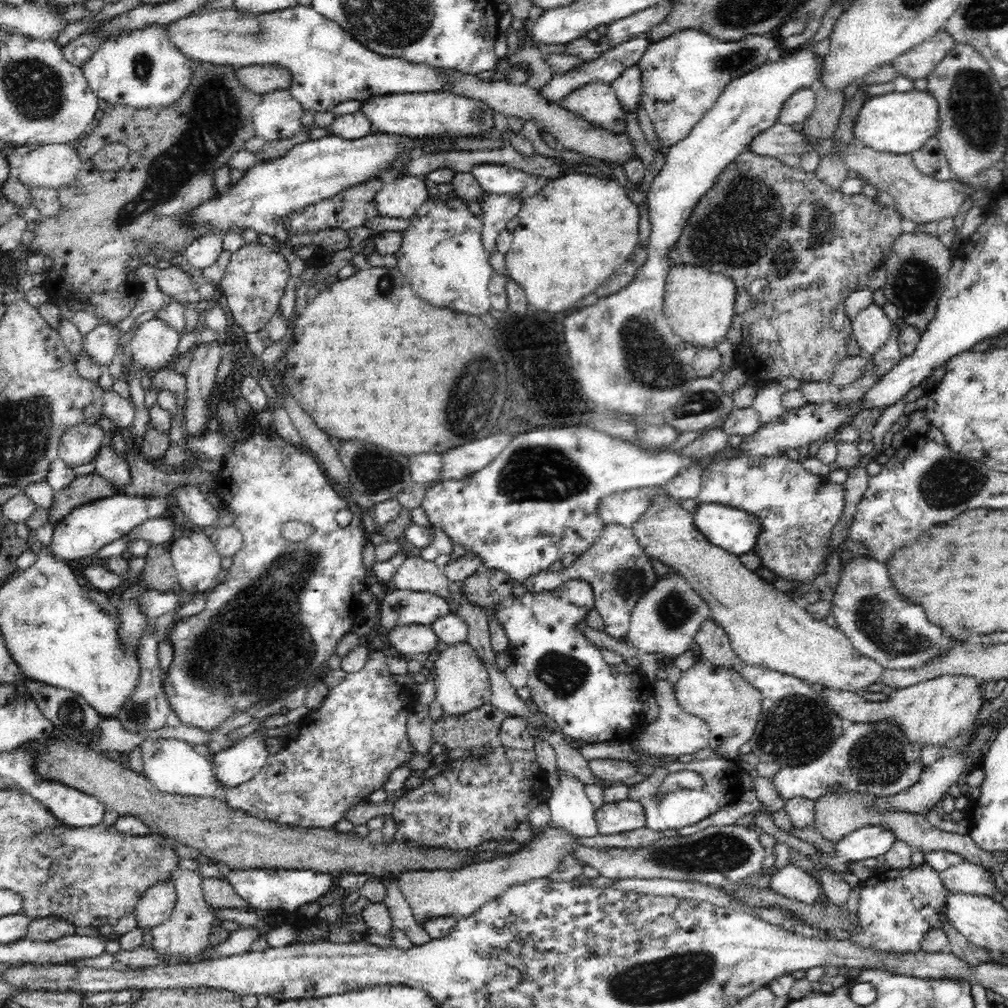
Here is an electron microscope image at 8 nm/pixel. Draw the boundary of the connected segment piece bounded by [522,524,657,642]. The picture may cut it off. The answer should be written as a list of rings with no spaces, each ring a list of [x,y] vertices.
[[[610,524],[602,528],[594,544],[577,556],[572,566],[562,567],[558,571],[546,568],[538,574],[528,576],[522,584],[530,592],[541,593],[560,588],[567,580],[588,580],[595,596],[595,608],[605,625],[605,632],[623,642],[627,636],[635,604],[653,587],[656,579],[650,556],[644,552],[642,545],[634,536],[634,529],[620,524]]]

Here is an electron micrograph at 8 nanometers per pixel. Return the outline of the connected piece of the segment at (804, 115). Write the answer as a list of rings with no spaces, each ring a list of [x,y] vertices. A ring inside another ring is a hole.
[[[815,87],[798,88],[782,105],[779,121],[786,125],[806,122],[815,109],[816,101]]]

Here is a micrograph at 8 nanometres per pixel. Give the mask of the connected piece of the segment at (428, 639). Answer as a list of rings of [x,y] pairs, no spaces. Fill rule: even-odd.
[[[404,624],[392,628],[388,632],[390,644],[404,655],[430,653],[440,644],[438,635],[430,626],[420,624]]]

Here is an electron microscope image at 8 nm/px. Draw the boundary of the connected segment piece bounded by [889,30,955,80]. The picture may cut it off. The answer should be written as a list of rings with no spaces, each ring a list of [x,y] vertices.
[[[948,31],[936,32],[922,44],[910,48],[892,60],[889,68],[894,74],[893,77],[906,75],[912,80],[927,78],[954,42],[955,38]]]

